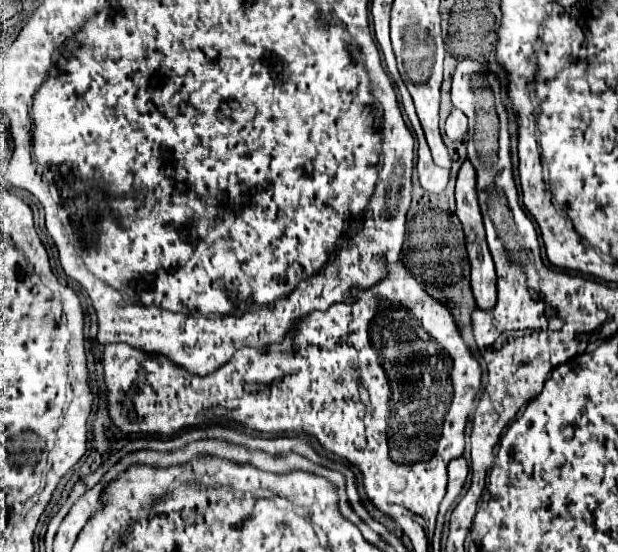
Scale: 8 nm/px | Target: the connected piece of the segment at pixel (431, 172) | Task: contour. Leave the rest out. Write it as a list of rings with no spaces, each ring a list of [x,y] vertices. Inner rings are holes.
[[[418,150],[416,170],[418,170],[418,180],[420,180],[420,184],[422,184],[424,190],[428,190],[428,192],[432,192],[432,194],[440,194],[440,192],[444,192],[444,188],[448,186],[448,178],[450,178],[448,170],[438,168],[438,166],[432,162],[430,152]]]

